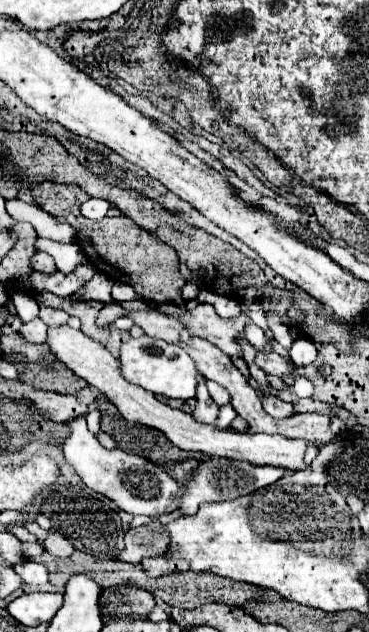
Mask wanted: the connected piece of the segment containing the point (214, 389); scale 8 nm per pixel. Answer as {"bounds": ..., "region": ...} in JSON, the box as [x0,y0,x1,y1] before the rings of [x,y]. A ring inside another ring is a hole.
{"bounds":[207,380,229,406],"region":[[[207,380],[207,388],[209,388],[209,394],[211,394],[211,398],[213,398],[213,402],[217,404],[217,406],[225,406],[225,404],[229,404],[229,394],[227,394],[227,390],[223,388],[223,386],[219,386],[217,382],[211,382],[211,380]]]}

